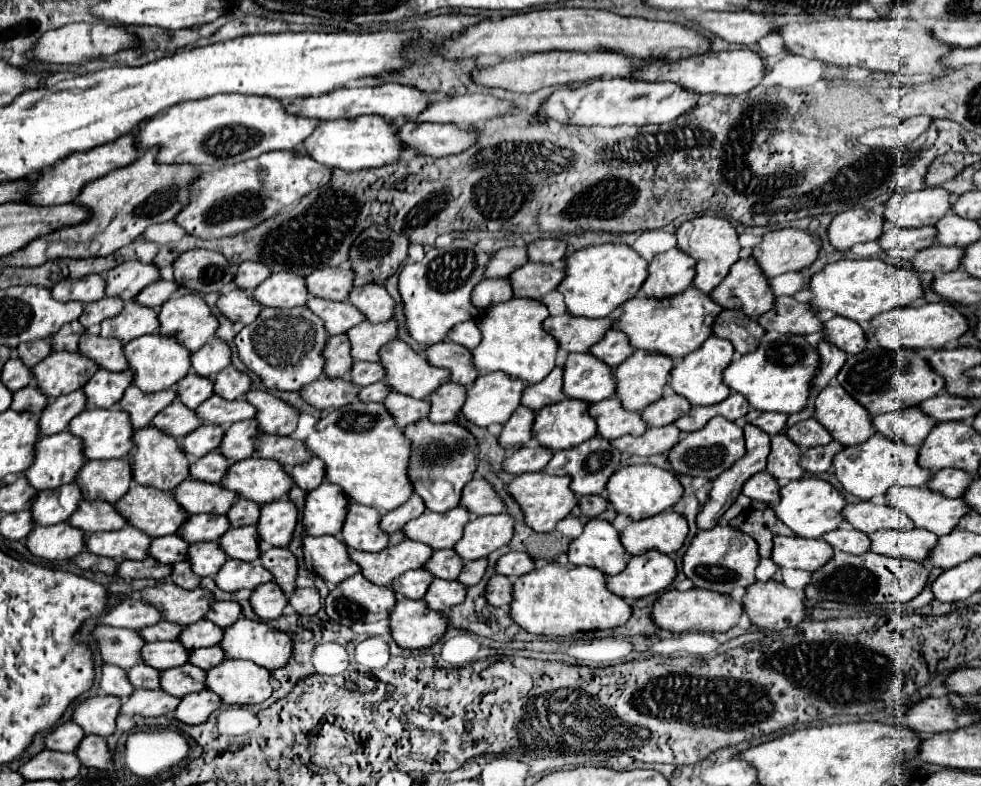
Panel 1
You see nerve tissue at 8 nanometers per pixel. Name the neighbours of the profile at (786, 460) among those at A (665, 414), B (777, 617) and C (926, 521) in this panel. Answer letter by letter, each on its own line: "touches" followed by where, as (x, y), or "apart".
A: apart
B: apart
C: apart

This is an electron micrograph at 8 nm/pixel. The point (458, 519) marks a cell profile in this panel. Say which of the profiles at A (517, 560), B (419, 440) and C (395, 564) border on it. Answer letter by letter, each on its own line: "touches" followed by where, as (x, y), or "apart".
A: apart
B: touches (441, 512)
C: touches (419, 542)

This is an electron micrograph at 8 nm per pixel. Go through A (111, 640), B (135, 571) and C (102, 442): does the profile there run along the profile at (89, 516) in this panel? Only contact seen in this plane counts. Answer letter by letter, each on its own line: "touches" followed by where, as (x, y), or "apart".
A: apart
B: apart
C: apart

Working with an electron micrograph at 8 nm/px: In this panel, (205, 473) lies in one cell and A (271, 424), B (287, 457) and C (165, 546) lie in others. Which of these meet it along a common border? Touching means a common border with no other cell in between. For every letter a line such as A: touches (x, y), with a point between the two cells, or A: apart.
A: apart
B: apart
C: apart

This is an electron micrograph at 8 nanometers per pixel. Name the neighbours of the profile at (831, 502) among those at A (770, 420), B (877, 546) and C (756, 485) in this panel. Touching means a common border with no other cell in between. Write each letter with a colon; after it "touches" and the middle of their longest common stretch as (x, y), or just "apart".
A: apart
B: apart
C: touches (779, 496)

